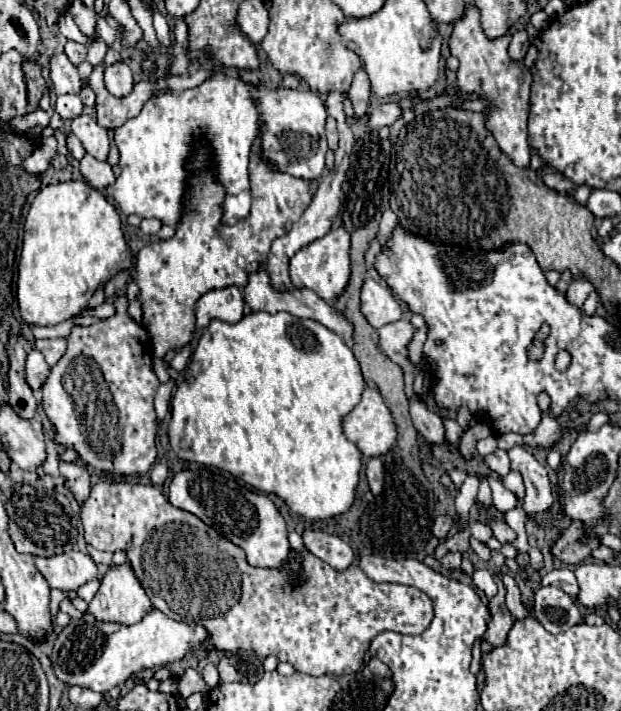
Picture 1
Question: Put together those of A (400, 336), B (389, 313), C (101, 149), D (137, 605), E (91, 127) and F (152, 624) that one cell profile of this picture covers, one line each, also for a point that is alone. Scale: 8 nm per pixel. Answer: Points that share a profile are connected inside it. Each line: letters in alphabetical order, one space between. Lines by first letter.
A
B
C E
D
F

